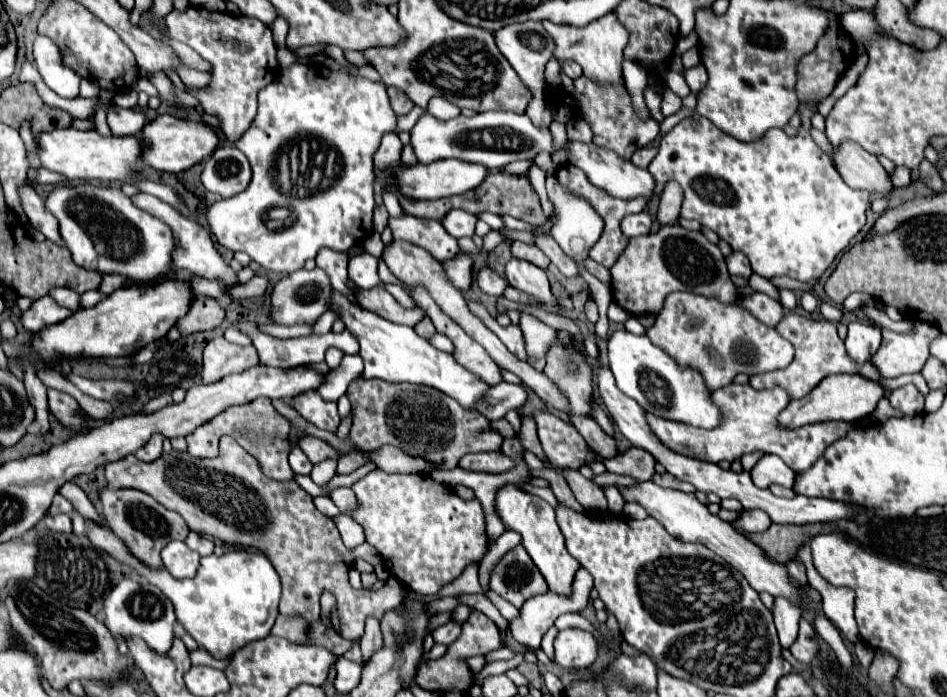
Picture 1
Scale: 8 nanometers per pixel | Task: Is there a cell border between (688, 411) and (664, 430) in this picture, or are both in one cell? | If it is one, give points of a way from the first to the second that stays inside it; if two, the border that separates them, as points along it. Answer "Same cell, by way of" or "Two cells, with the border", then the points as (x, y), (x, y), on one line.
Two cells, with the border (645, 412), (653, 413), (658, 417), (663, 417), (665, 420), (681, 421), (681, 424), (693, 425), (695, 428), (710, 429)

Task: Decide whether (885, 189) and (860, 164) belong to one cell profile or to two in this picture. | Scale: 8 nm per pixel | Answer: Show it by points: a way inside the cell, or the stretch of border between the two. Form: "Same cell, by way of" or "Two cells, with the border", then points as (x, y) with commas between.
Same cell, by way of (871, 176)

